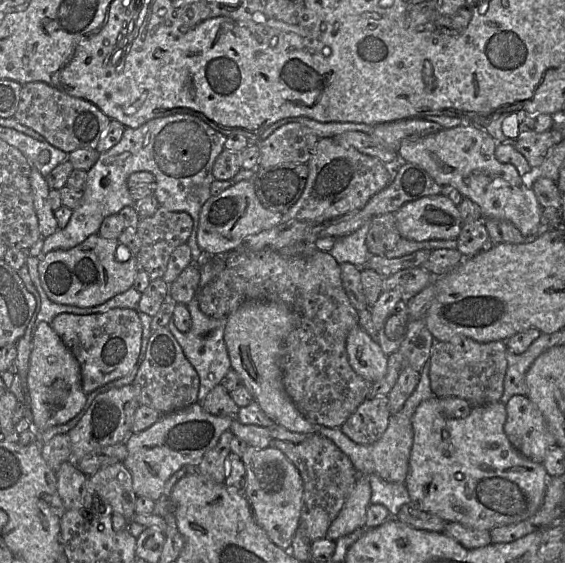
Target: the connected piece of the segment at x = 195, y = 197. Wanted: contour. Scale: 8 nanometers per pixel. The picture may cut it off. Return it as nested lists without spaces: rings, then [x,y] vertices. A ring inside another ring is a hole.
[[[171,114],[149,120],[137,128],[125,127],[121,140],[109,150],[100,153],[95,164],[87,171],[80,205],[73,209],[65,228],[58,228],[44,239],[41,256],[79,245],[90,235],[98,233],[107,216],[118,214],[125,206],[134,205],[127,185],[128,177],[134,172],[147,171],[155,177],[153,194],[159,206],[173,212],[186,212],[191,216],[193,227],[186,243],[191,250],[191,263],[200,265],[206,256],[197,243],[199,212],[212,196],[210,186],[215,180],[212,168],[216,158],[224,150],[226,139],[224,134],[192,114]],[[103,178],[108,179],[106,187],[101,185]]]

